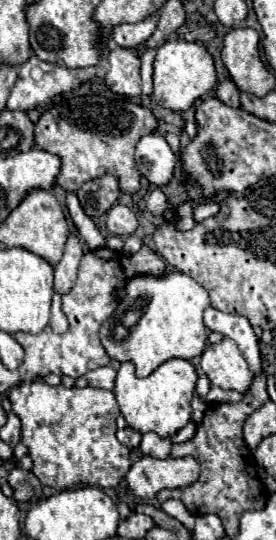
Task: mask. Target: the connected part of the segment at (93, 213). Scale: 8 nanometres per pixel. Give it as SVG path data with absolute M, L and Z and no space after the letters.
M104 175L104 177L84 183L76 191L76 195L88 217L102 217L118 201L122 191L118 185L118 177Z

